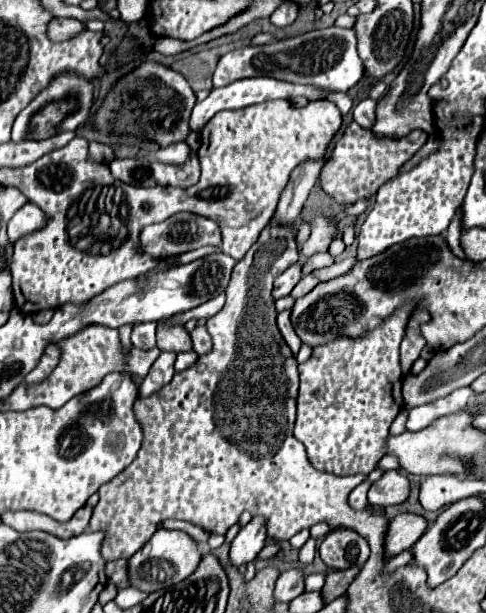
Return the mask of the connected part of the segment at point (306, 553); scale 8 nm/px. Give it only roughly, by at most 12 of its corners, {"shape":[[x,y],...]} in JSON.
{"shape":[[310,537],[299,550],[298,561],[308,566],[313,562],[316,540]]}

